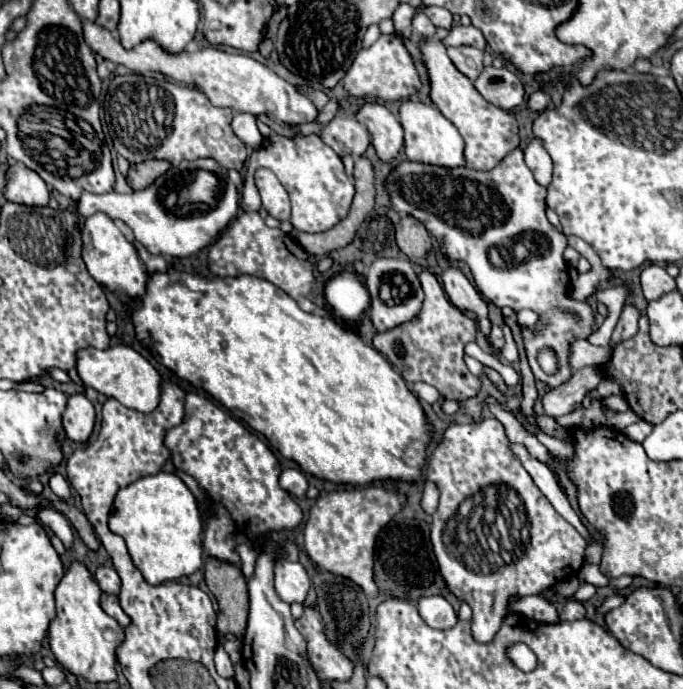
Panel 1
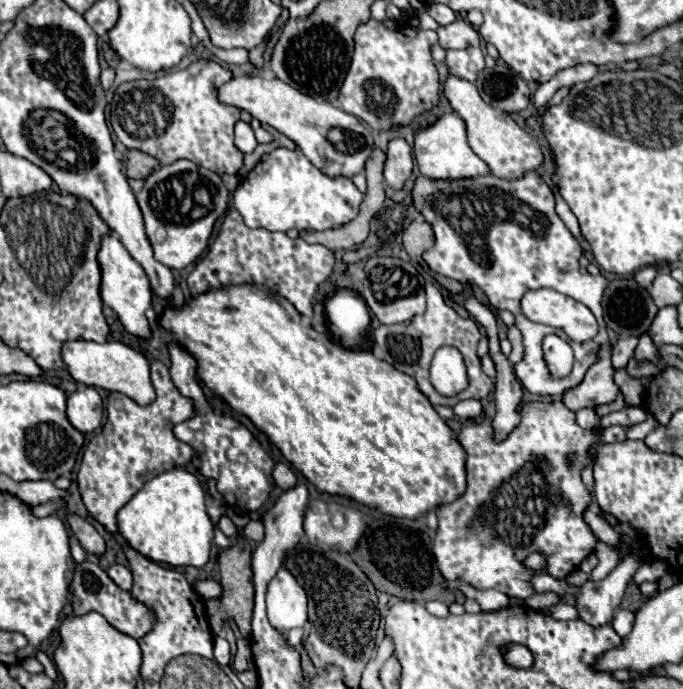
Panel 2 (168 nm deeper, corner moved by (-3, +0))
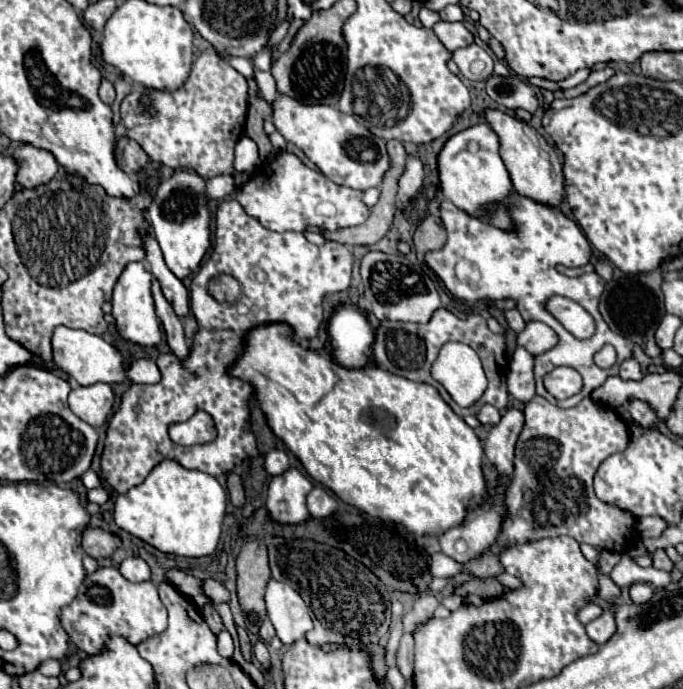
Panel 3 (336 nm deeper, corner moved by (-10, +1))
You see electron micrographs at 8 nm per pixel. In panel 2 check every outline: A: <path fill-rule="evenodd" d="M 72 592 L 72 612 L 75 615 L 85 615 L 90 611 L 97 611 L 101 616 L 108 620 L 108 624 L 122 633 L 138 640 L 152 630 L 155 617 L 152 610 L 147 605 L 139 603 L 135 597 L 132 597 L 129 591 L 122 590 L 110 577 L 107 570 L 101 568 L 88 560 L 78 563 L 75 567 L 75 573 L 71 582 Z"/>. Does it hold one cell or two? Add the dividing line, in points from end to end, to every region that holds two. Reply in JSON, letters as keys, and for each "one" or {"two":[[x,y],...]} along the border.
{"A":"one"}

